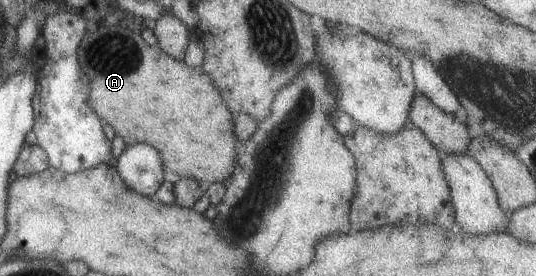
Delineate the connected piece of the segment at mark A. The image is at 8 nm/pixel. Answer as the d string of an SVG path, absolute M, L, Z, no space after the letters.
M114 20L100 22L92 26L92 30L86 30L84 36L79 40L76 58L78 59L80 70L84 73L84 76L86 76L89 82L87 101L90 104L90 108L98 115L98 118L102 122L106 122L106 124L112 128L116 136L120 136L126 146L136 143L149 144L160 155L163 168L168 168L168 170L176 172L180 179L196 179L200 184L206 185L215 182L222 183L225 178L230 176L230 173L235 168L235 144L238 141L233 133L234 114L228 110L226 103L222 100L216 87L211 82L211 78L206 73L187 67L183 61L173 59L158 46L148 46L142 37L140 38L140 36L134 34L134 32L128 32L128 28L120 28Z

